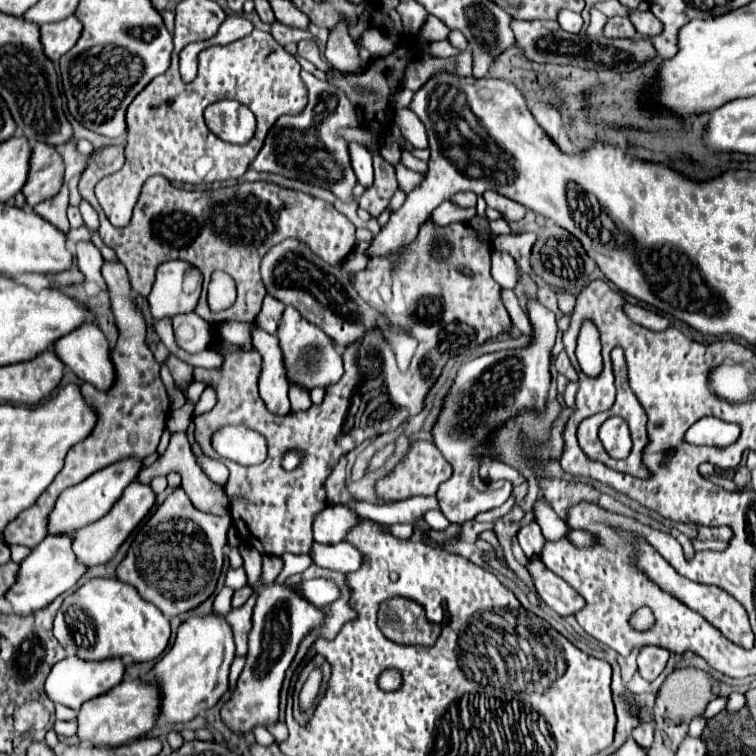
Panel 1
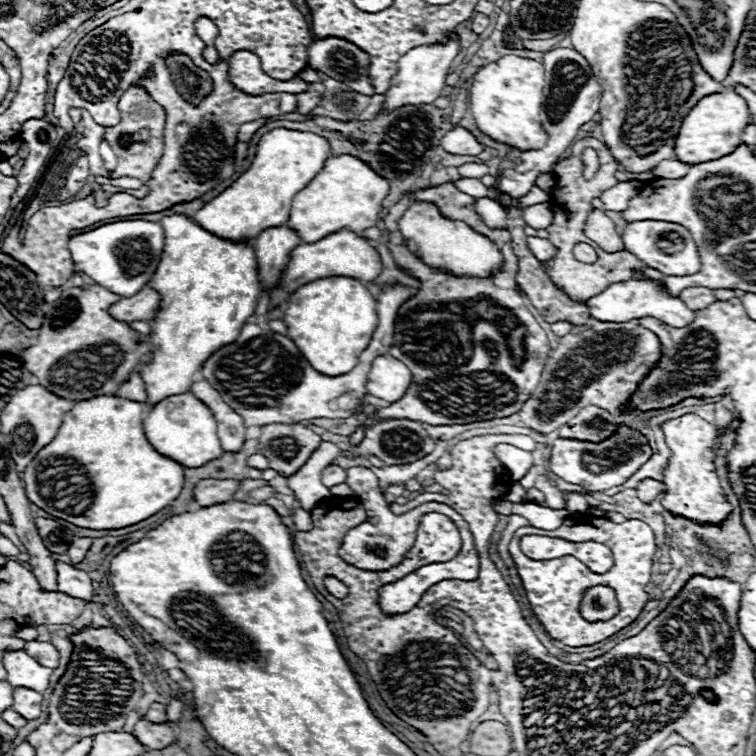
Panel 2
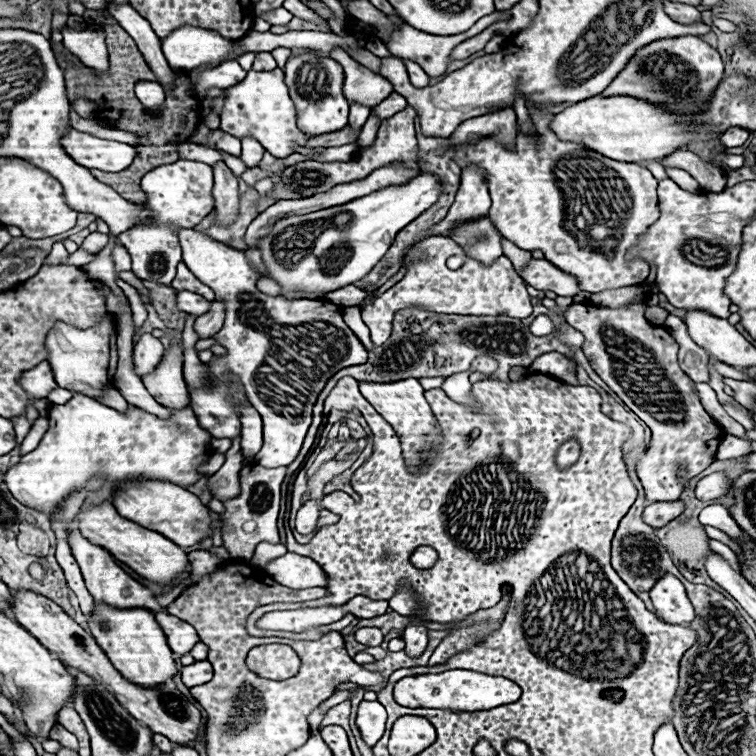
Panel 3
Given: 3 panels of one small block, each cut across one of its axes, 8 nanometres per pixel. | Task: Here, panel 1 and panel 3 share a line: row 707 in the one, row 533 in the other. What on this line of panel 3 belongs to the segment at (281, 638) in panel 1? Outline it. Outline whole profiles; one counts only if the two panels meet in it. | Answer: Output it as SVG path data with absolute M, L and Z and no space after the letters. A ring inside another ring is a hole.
M248 464L240 472L240 496L224 502L226 512L220 516L224 548L230 552L232 560L250 562L256 546L260 542L280 544L278 534L278 510L280 510L280 484L286 476L286 468L262 468L258 464Z

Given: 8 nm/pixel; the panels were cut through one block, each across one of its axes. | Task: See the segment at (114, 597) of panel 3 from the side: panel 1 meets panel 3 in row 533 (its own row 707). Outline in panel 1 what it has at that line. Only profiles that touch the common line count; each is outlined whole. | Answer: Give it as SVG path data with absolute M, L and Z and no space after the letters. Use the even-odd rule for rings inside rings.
M66 656L64 660L56 662L48 680L46 680L46 694L52 702L56 704L64 704L70 706L74 710L78 710L86 700L100 696L104 692L108 692L110 688L118 686L124 678L124 662L122 658L108 658L108 660L82 660L78 656Z

